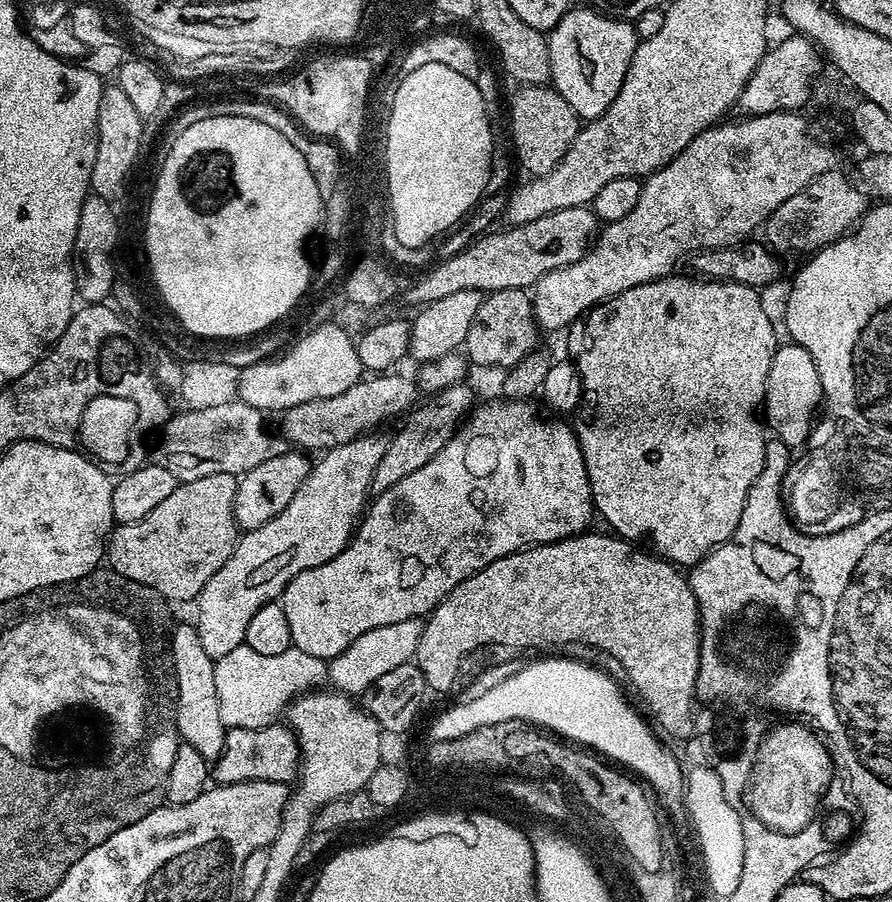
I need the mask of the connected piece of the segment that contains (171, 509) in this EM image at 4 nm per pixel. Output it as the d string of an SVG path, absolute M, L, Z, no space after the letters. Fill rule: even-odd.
M206 474L206 478L194 478L177 483L174 494L154 506L146 518L129 524L116 524L106 545L106 564L119 576L133 580L138 586L153 588L165 601L195 601L202 586L222 570L222 562L230 558L238 539L238 527L234 514L234 494L237 477L230 474Z

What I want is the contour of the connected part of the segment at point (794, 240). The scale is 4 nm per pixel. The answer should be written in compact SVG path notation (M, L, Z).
M833 170L814 178L805 188L798 190L794 198L786 198L786 202L782 202L782 206L778 206L763 225L763 239L767 247L777 254L807 253L808 244L823 246L851 232L864 219L869 207L870 201L858 189L852 188L840 170Z

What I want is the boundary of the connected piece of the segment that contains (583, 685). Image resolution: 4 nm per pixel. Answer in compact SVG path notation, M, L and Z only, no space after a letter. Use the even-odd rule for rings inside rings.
M541 658L527 664L522 670L518 670L518 674L506 678L506 682L492 687L491 690L486 690L486 694L474 698L474 702L448 704L445 707L445 712L438 713L436 721L429 726L429 737L432 740L460 738L463 735L470 734L472 730L476 730L478 727L494 726L495 723L502 723L507 720L513 722L529 720L530 723L536 724L532 726L543 726L545 729L553 728L553 730L548 730L575 742L577 745L587 746L589 749L597 748L597 750L592 749L597 753L605 752L605 754L600 754L625 769L633 768L633 770L628 770L635 773L651 789L655 799L662 805L663 811L667 812L669 821L676 826L680 826L680 823L686 820L685 769L680 768L675 754L670 749L664 748L663 742L659 740L661 737L651 727L648 729L644 725L643 718L624 701L623 694L616 689L615 682L606 673L599 672L598 669L591 668L588 664L579 664L578 661L572 659L576 658Z

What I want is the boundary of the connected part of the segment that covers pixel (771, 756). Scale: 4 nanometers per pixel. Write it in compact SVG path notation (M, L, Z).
M788 723L792 724L767 729L757 746L752 771L747 774L747 807L775 832L797 832L813 823L812 815L820 799L825 799L834 775L834 757L829 745L807 723Z

